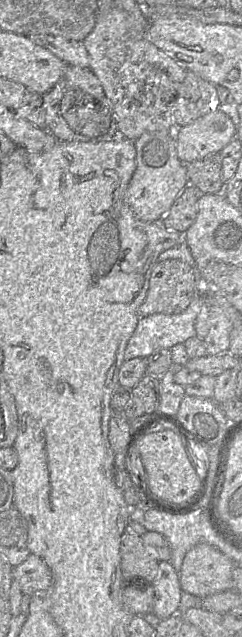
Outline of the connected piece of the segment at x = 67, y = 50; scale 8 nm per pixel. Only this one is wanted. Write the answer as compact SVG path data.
M37 35L29 38L50 51L67 66L89 67L89 57L82 42L50 35Z

